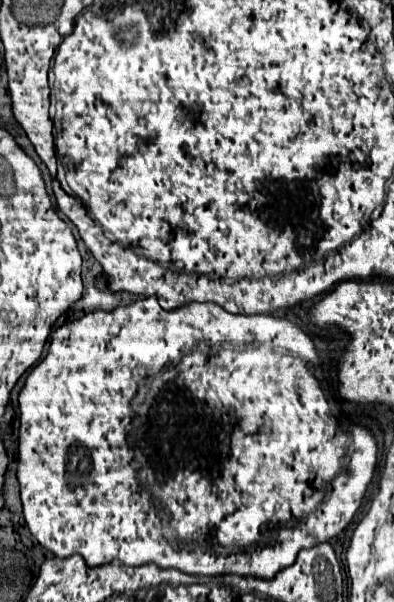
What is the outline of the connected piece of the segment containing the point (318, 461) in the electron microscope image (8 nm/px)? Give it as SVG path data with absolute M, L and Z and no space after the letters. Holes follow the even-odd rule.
M145 298L129 306L119 306L113 312L103 312L103 310L89 312L83 318L57 328L51 334L49 354L45 356L43 362L39 362L31 370L19 394L21 428L19 428L17 478L21 484L23 514L25 514L25 522L31 534L39 540L43 548L53 552L55 556L67 558L73 554L81 554L89 566L101 566L113 560L127 564L127 566L141 566L147 562L155 562L161 568L179 568L187 574L239 574L239 576L273 578L279 570L295 562L301 548L311 548L319 542L327 542L335 538L351 522L357 508L361 506L363 494L375 470L377 448L371 438L371 432L361 426L347 426L345 432L353 436L353 446L351 446L351 436L345 434L339 428L339 422L331 416L329 404L321 392L321 386L317 384L317 378L309 372L305 362L307 364L317 362L315 346L313 346L313 340L305 332L295 328L294 322L286 317L278 318L268 314L235 316L235 314L225 312L221 306L213 302L201 302L201 304L191 302L189 306L183 306L181 310L167 312L167 310L161 310L157 298ZM257 342L271 344L275 348L283 348L291 354L285 354L283 350L269 350L269 346L257 346ZM151 496L157 496L161 500L161 516L157 512L157 502ZM169 538L177 540L181 546L173 546ZM197 546L209 546L209 550L197 548Z

